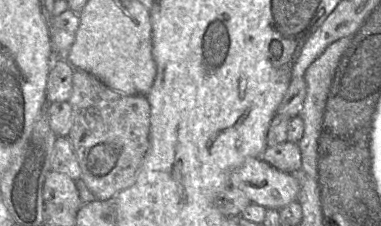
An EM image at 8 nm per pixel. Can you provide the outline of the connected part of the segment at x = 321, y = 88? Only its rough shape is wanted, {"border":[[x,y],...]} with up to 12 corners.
{"border":[[351,37],[329,45],[304,74],[298,116],[303,171],[316,180],[329,89]]}

